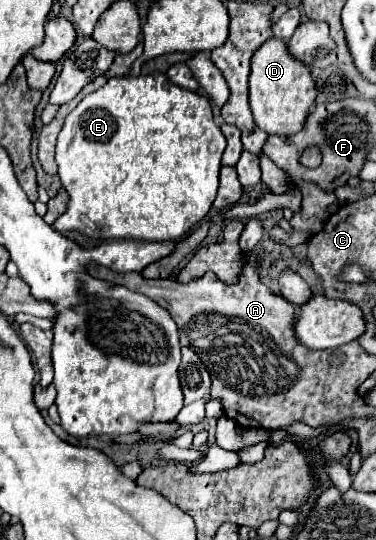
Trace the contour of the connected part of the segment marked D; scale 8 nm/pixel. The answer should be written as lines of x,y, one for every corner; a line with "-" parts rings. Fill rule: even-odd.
274,37
268,39
268,43
264,43
252,55
250,69
250,109
254,123
270,135
296,135
302,129
304,119
308,117
310,107
316,99
316,85
310,75
310,69
300,61
292,59
286,51
286,43

